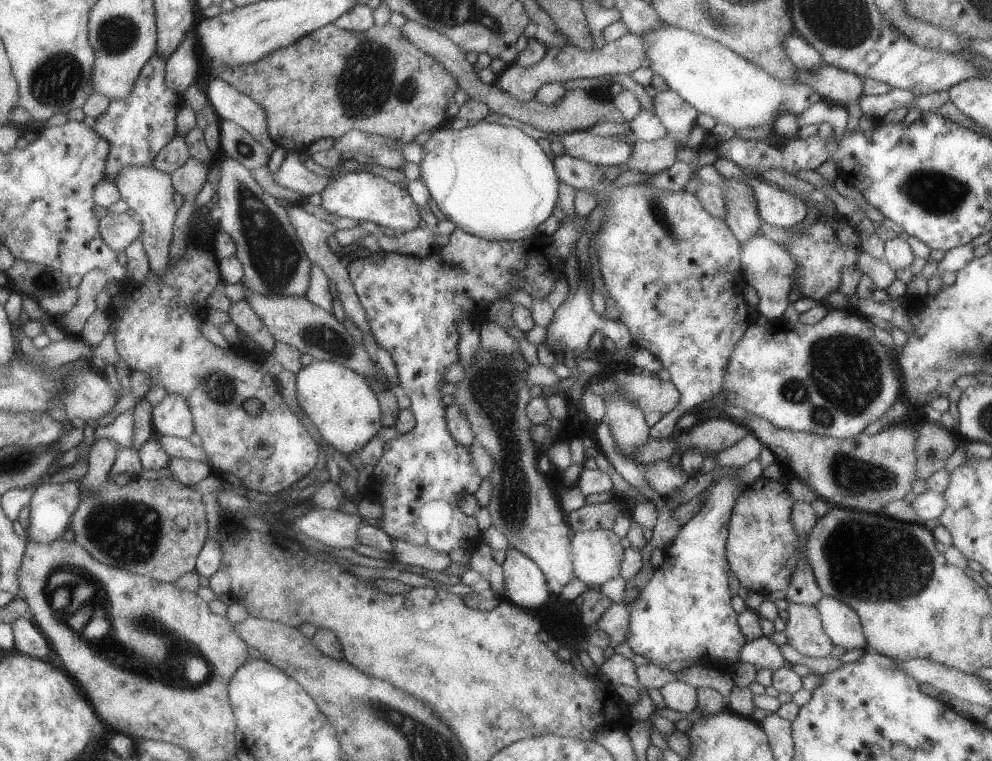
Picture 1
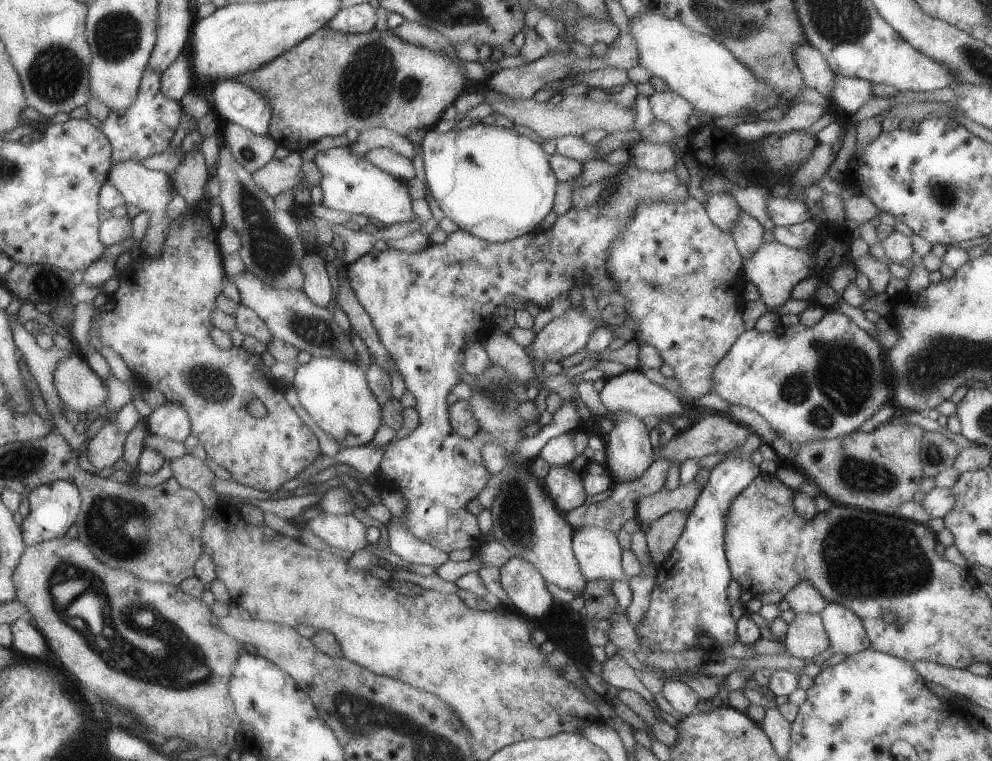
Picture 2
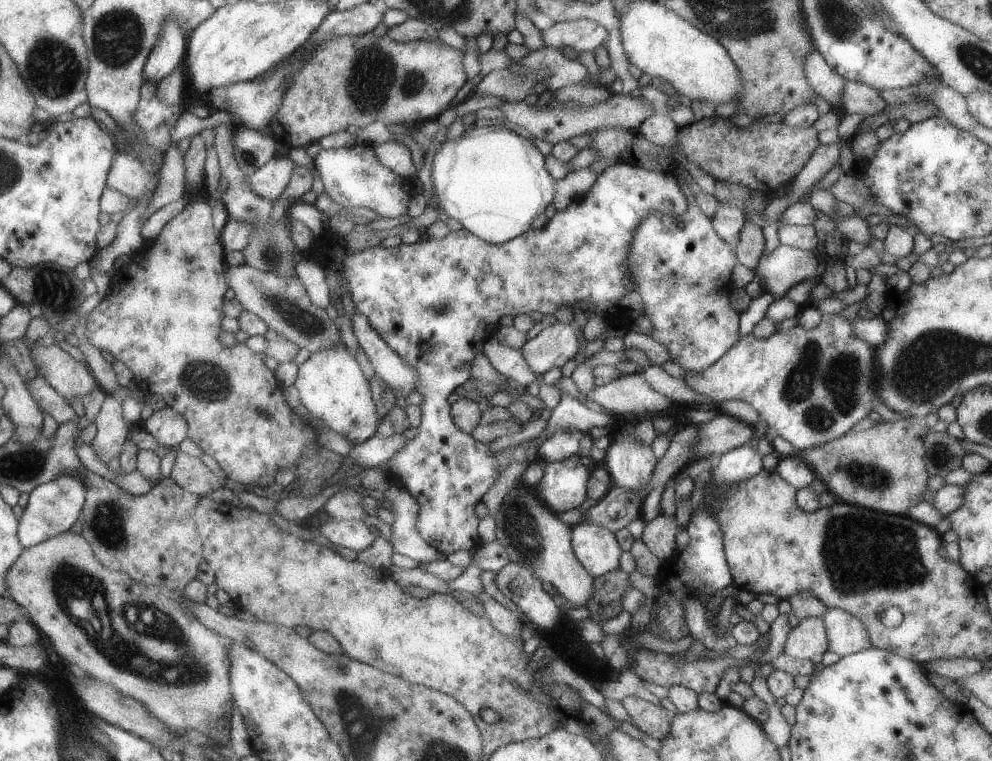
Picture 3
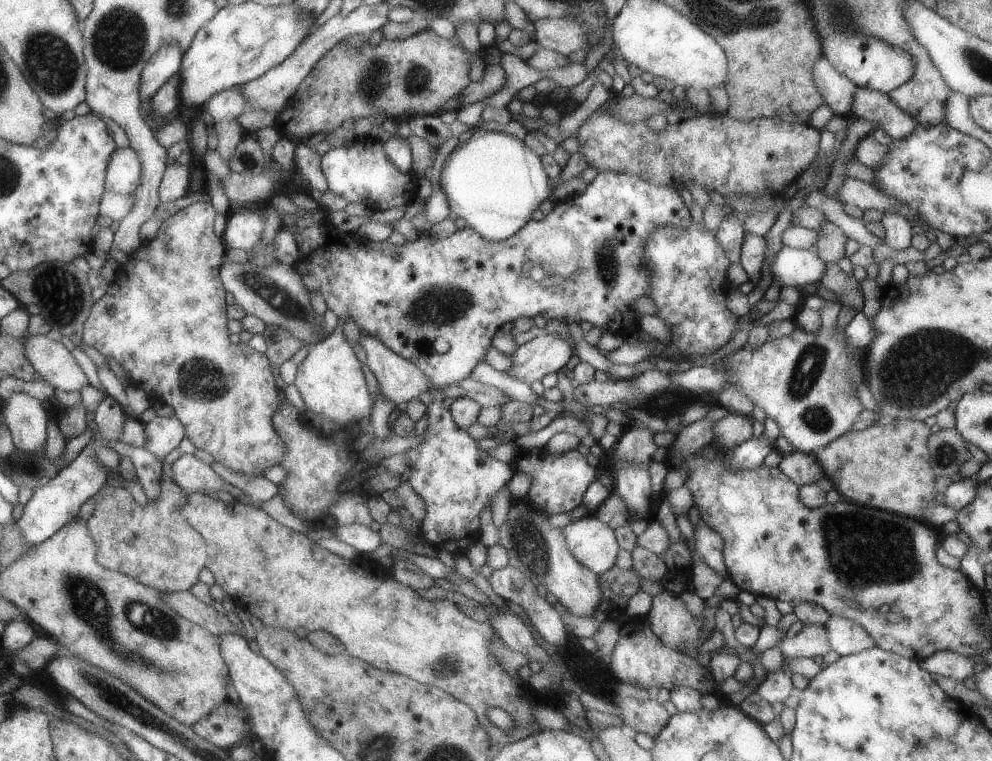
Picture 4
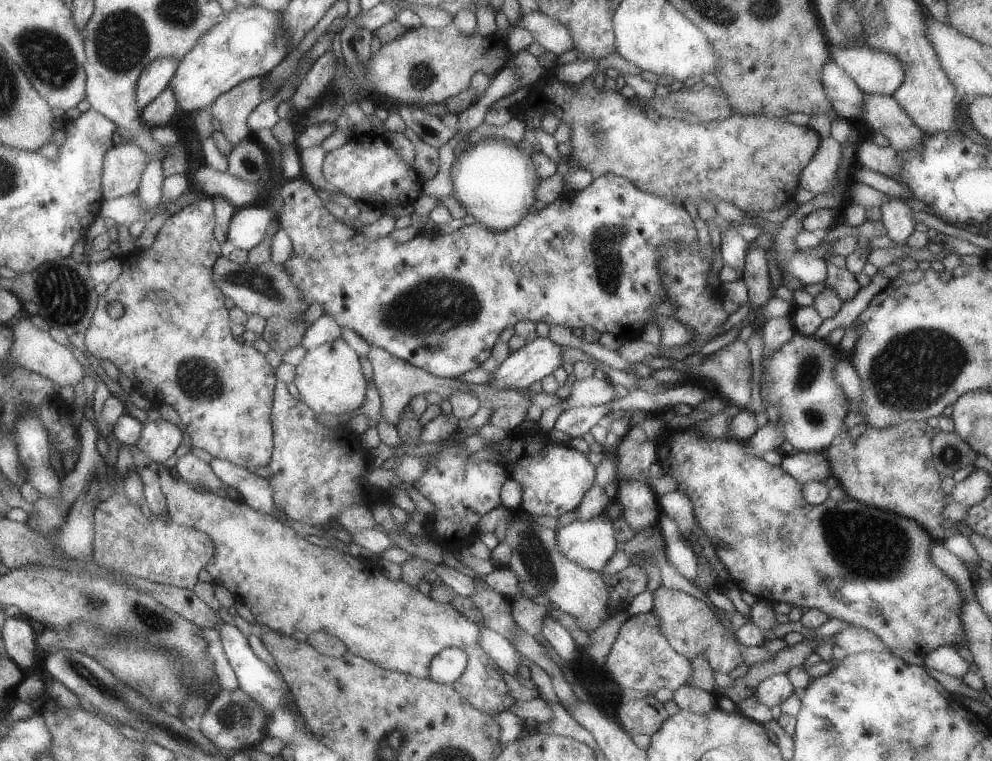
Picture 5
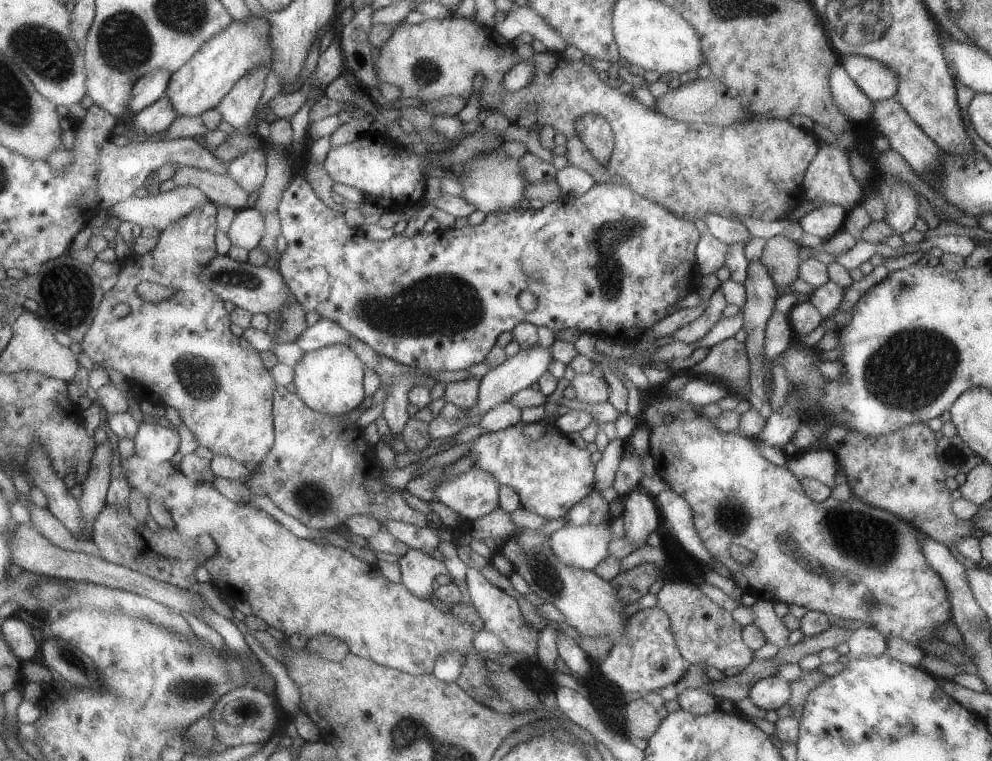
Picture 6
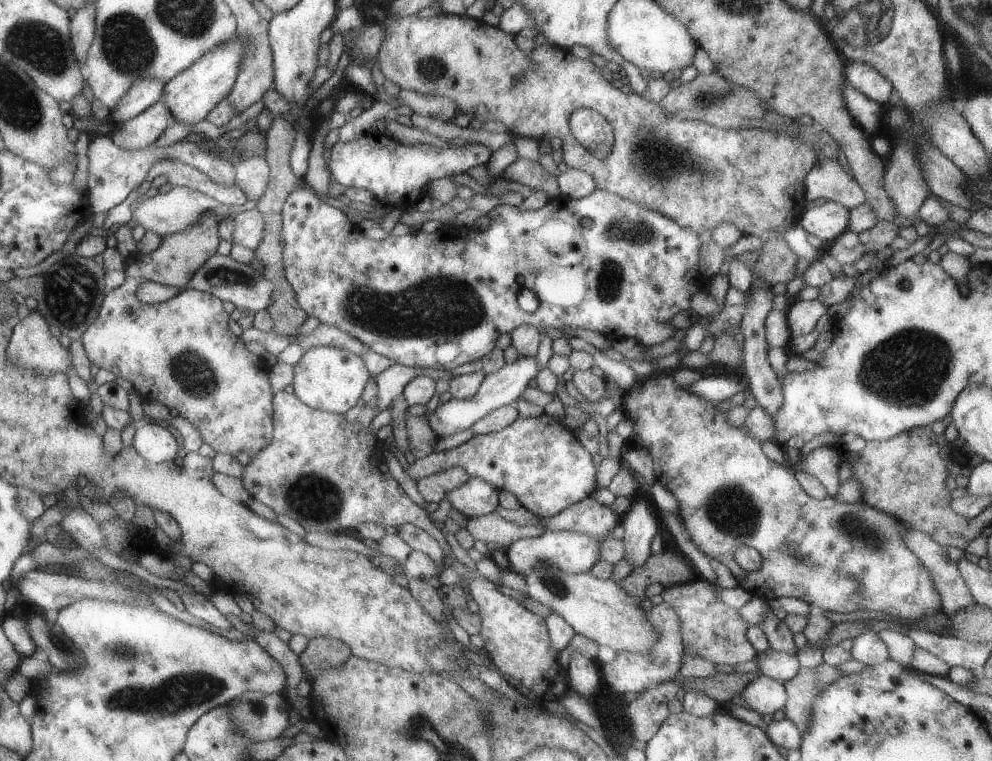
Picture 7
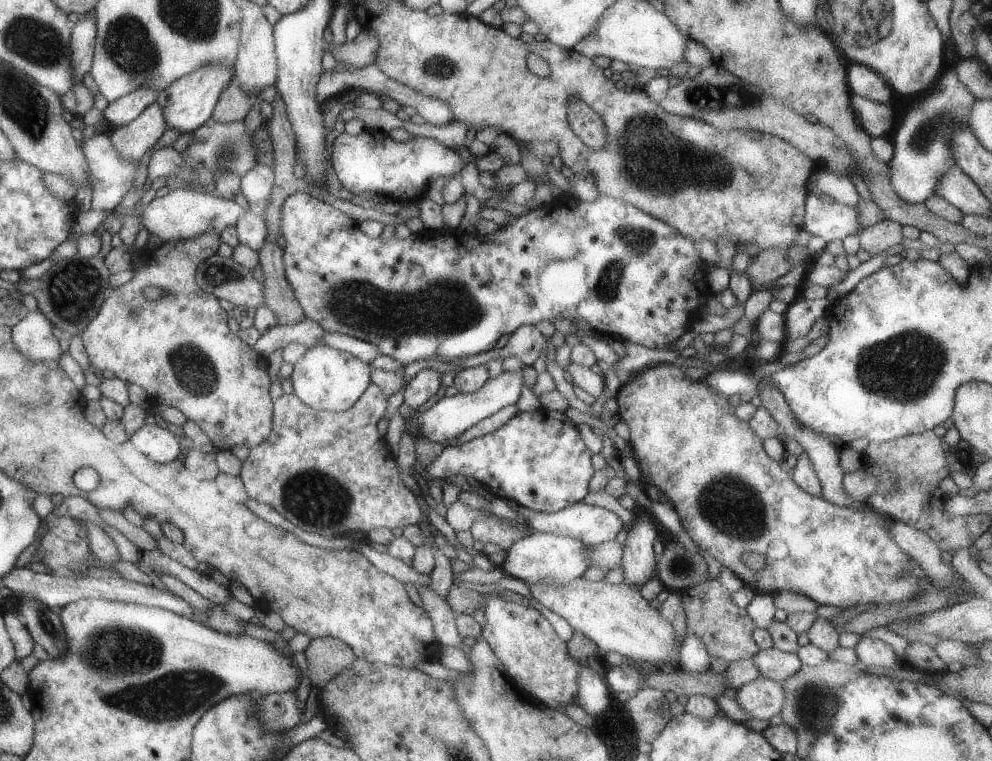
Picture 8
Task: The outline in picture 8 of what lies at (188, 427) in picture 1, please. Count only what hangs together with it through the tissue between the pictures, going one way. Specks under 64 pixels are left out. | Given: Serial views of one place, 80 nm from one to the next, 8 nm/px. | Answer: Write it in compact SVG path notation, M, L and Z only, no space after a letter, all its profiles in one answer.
M159 421L145 422L129 439L144 456L160 464L178 458L182 452L178 438Z

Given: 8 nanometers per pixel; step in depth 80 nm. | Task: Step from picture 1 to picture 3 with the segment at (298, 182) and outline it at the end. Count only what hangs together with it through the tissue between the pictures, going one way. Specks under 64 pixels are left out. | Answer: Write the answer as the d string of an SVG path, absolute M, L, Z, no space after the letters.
M289 156L272 158L247 178L249 189L260 198L274 202L288 186L295 165Z

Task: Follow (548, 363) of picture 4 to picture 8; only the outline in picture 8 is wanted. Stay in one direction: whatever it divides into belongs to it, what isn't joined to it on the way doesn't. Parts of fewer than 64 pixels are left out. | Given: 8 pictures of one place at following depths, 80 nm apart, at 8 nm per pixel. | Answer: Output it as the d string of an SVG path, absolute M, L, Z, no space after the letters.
M523 368L516 372L502 371L499 376L490 377L476 392L459 392L451 397L444 396L432 407L422 412L414 411L413 415L404 417L403 432L413 439L420 438L444 444L452 438L459 437L465 430L502 410L505 406L516 404L524 385Z

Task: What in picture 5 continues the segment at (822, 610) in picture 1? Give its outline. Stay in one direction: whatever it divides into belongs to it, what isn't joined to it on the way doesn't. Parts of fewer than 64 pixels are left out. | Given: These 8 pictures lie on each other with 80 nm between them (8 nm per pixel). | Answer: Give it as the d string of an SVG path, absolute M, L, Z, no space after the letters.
M848 624L846 628L834 634L833 646L838 646L848 655L854 655L860 652L882 652L882 650L887 650L878 636L854 624Z

